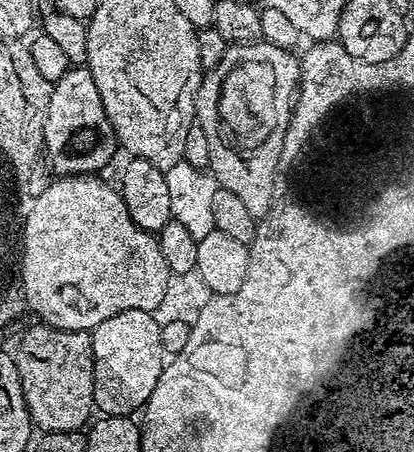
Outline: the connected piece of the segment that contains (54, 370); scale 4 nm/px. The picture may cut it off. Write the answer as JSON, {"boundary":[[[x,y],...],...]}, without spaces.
{"boundary":[[[41,322],[35,323],[35,325],[35,328],[30,328],[23,334],[22,345],[19,346],[18,352],[16,351],[18,373],[24,386],[24,396],[26,398],[26,405],[30,411],[30,419],[35,429],[42,434],[48,432],[82,432],[91,423],[92,417],[96,412],[94,407],[94,355],[92,354],[90,332],[73,332],[72,330],[64,330],[63,328],[52,328],[50,325]]]}

